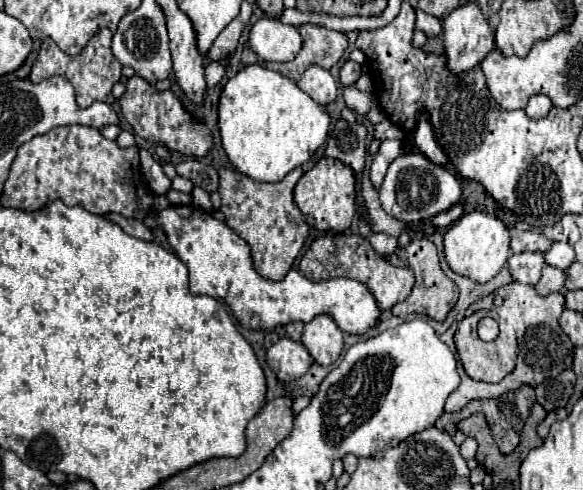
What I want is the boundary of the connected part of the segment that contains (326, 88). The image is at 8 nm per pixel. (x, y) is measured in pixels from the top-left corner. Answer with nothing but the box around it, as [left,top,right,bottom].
[297,66,337,106]

